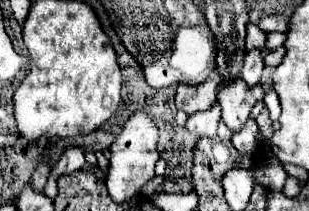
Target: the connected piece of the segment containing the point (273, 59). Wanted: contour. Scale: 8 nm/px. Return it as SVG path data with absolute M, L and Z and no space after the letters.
M280 46L274 50L271 50L264 58L264 65L265 66L273 66L273 67L277 67L284 55L285 55L286 49L284 46Z

